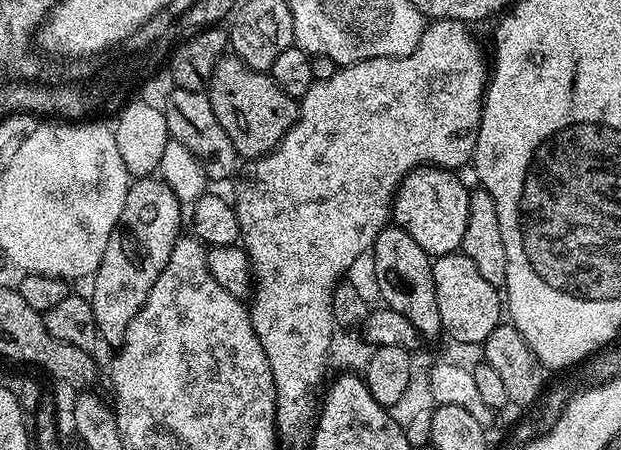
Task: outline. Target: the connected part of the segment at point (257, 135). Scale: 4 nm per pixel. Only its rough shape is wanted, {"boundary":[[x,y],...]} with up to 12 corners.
{"boundary":[[223,56],[207,96],[240,160],[267,155],[299,104]]}

